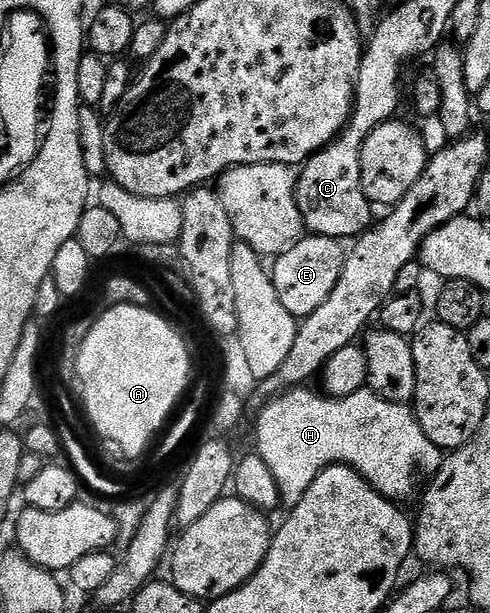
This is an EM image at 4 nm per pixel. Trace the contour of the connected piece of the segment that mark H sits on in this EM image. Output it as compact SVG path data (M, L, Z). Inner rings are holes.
M294 389L269 400L260 408L257 419L256 454L267 461L267 469L276 477L281 490L281 503L286 508L299 505L303 493L323 473L323 469L334 465L352 467L368 481L383 497L394 501L405 501L413 495L417 487L417 474L420 471L435 473L441 467L443 452L431 441L427 441L427 433L419 425L417 415L412 406L403 403L392 403L366 389L351 397L330 399L324 393L316 395L309 389Z

